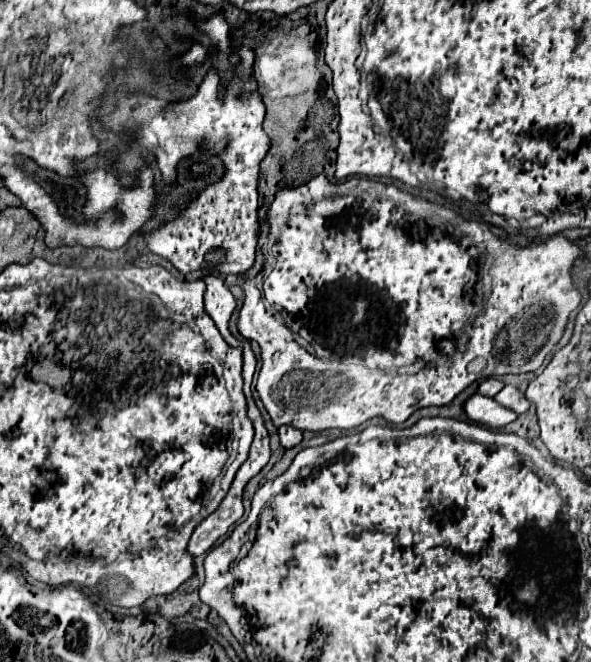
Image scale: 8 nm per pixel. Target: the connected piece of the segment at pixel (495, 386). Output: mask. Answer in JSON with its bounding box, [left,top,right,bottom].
[479,378,505,396]

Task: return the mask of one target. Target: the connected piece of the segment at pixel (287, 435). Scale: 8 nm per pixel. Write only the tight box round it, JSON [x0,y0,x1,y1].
[279,426,303,448]

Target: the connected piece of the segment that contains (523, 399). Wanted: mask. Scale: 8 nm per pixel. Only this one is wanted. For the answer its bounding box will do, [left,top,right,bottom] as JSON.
[495,386,531,414]

